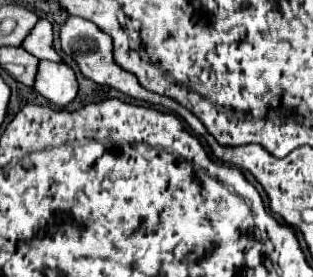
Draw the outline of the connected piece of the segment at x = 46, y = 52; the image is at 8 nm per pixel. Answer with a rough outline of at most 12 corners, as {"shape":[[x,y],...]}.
{"shape":[[38,19],[22,47],[38,59],[60,61],[52,25]]}

